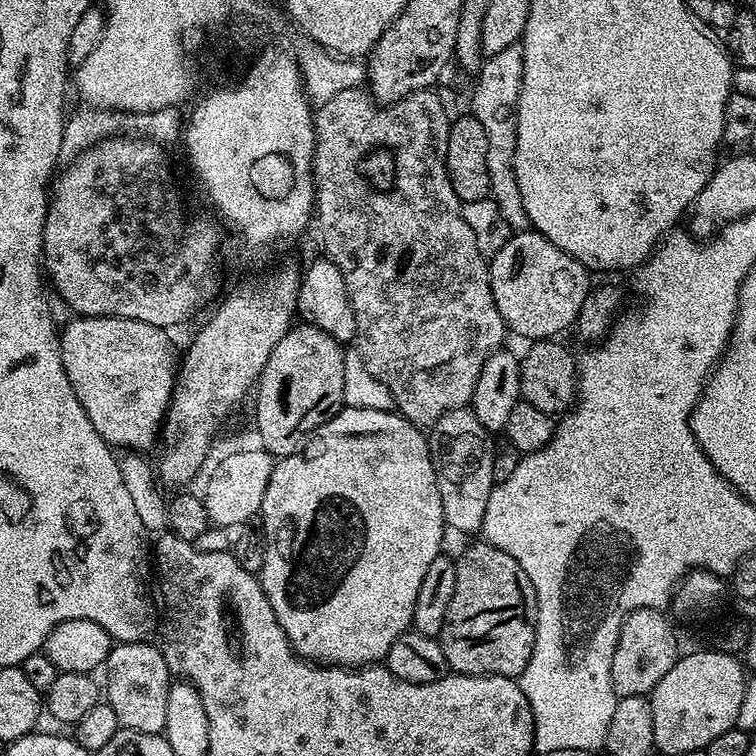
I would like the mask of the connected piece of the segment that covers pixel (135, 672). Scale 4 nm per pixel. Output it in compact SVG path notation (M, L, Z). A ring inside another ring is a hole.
M117 643L113 647L106 661L106 673L108 672L106 703L114 710L121 728L160 734L166 726L166 698L170 673L164 661L163 651L153 644Z

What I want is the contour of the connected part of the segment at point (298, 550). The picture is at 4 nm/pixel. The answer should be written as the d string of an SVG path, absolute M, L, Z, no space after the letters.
M345 406L335 414L329 415L328 419L304 441L300 451L292 453L291 456L279 457L273 463L270 486L266 486L266 498L262 498L258 520L261 520L259 523L262 525L264 538L264 561L258 579L274 610L274 618L278 618L278 626L282 626L296 655L317 664L347 669L372 666L383 661L396 639L412 628L414 602L418 602L422 578L426 578L430 562L434 562L434 558L441 555L443 548L440 547L444 544L444 532L446 533L442 494L438 494L438 482L428 453L425 433L395 411L383 412Z

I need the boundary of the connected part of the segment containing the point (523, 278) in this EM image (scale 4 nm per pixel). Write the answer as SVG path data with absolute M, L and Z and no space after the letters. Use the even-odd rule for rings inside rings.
M535 230L519 231L518 233L511 235L506 243L499 245L497 247L497 252L489 261L489 276L491 278L491 293L494 294L494 302L495 305L498 306L498 312L504 320L505 327L511 333L513 331L518 336L525 336L525 341L528 342L551 340L554 337L557 337L558 333L564 331L568 326L573 327L577 323L578 313L585 302L585 298L587 298L590 293L592 286L592 283L590 284L588 278L588 276L590 277L590 274L586 268L582 267L572 255L568 255L565 251L559 250L558 246L554 246L549 239L545 238L545 236Z

